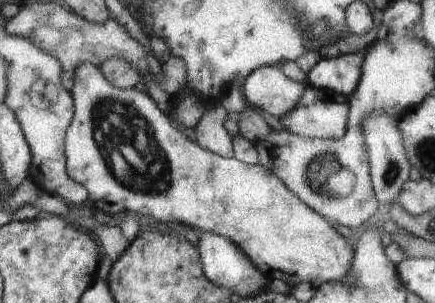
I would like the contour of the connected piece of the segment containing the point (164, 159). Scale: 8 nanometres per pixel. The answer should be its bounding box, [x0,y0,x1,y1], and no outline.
[66,63,354,287]

